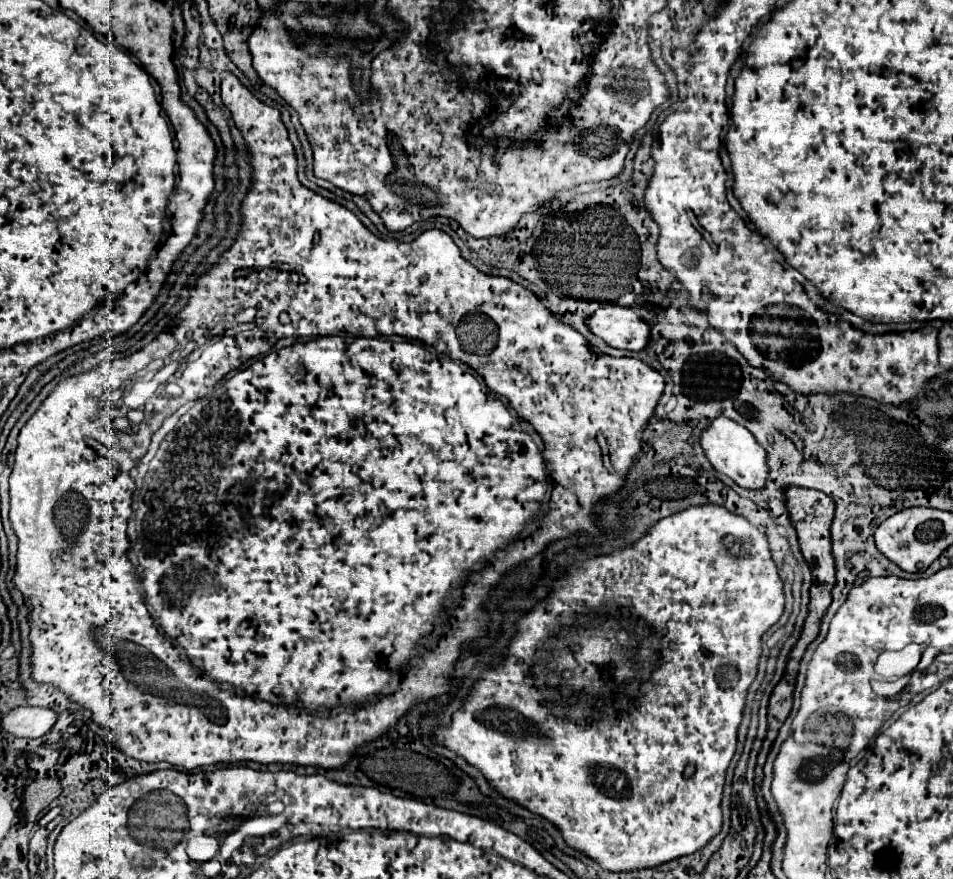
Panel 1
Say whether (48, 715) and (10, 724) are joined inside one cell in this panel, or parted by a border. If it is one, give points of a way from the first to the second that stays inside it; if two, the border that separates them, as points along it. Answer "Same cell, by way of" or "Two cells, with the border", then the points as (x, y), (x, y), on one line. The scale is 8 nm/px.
Same cell, by way of (29, 714)

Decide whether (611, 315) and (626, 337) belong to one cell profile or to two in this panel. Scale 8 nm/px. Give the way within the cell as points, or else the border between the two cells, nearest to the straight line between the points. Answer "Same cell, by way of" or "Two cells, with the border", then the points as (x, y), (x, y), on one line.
Same cell, by way of (618, 327)

